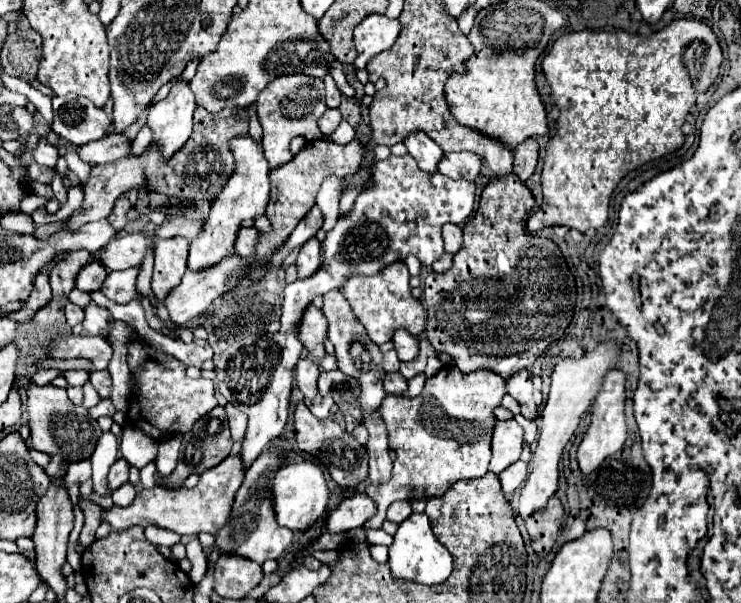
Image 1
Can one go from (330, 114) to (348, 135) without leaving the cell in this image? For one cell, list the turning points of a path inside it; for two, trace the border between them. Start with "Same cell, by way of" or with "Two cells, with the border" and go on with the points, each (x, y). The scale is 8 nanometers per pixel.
Two cells, with the border (329, 138), (337, 130), (337, 127), (339, 127), (341, 121), (344, 119)

